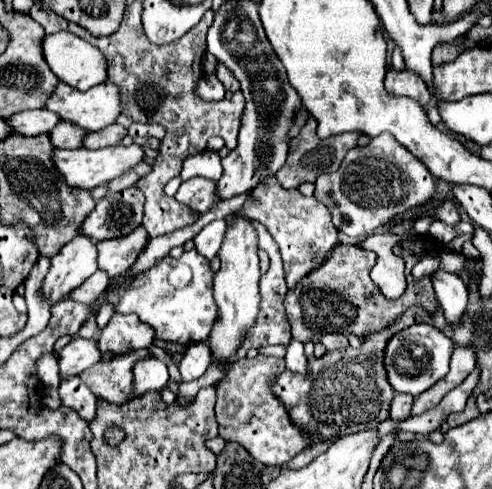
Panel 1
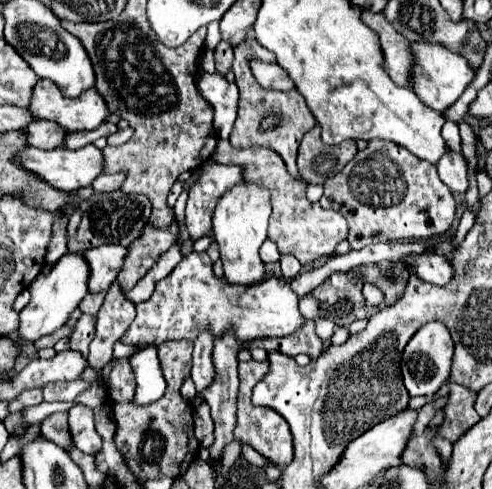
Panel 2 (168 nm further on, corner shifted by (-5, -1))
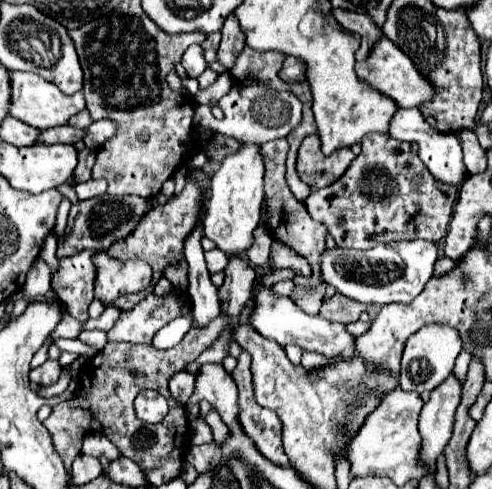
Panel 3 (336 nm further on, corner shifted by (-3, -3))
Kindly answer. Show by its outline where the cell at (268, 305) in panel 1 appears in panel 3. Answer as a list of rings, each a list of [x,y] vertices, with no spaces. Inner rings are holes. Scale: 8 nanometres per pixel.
[[[303,352],[303,360],[301,360],[301,366],[305,370],[315,370],[315,368],[327,368],[331,364],[331,360],[327,360],[325,356],[319,356],[319,354],[313,354],[313,352]]]

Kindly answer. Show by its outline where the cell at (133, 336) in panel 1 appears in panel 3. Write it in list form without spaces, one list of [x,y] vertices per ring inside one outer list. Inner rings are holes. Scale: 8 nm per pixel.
[[[105,250],[95,252],[95,298],[109,304],[121,294],[143,290],[143,282],[151,282],[151,266],[143,260],[115,260]]]

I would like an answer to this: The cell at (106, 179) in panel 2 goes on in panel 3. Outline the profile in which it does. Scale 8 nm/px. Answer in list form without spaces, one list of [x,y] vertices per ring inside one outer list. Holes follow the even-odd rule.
[[[87,180],[87,182],[81,182],[81,184],[75,184],[75,192],[77,192],[77,198],[81,202],[95,198],[95,196],[101,196],[101,194],[105,194],[105,190],[107,190],[105,180]]]

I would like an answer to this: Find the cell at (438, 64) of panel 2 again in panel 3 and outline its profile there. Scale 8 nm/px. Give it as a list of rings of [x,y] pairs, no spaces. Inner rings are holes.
[[[385,36],[375,42],[371,54],[363,62],[355,64],[355,72],[359,80],[391,98],[399,108],[419,108],[419,104],[431,100],[431,84],[427,84],[427,80],[419,76],[417,68],[411,64],[411,58],[403,54],[395,44],[391,44],[391,40],[387,40]]]

